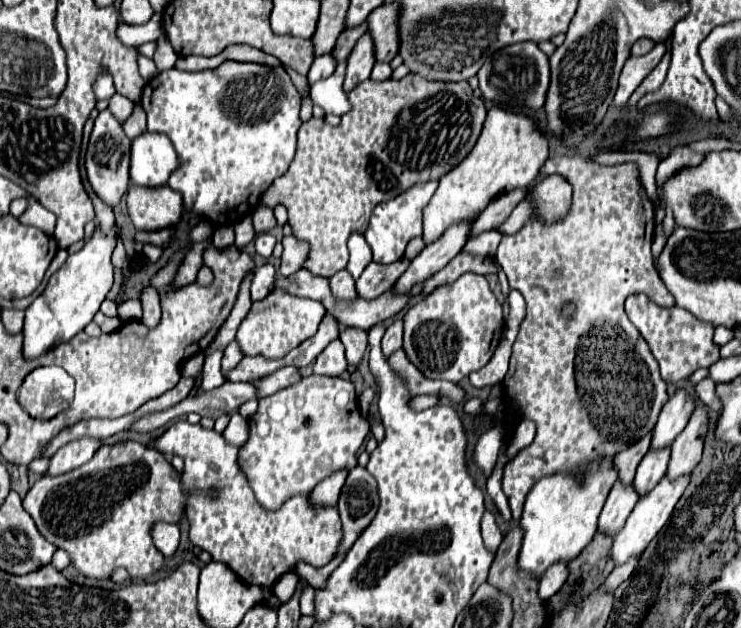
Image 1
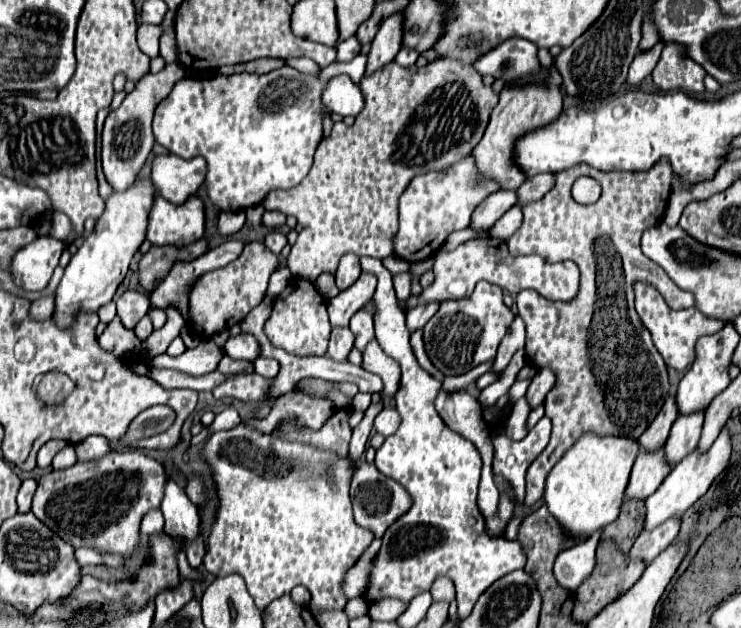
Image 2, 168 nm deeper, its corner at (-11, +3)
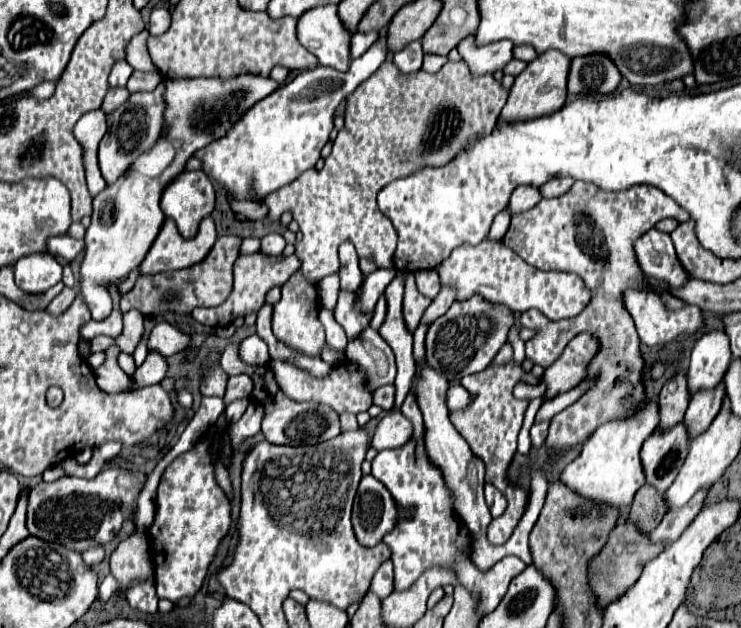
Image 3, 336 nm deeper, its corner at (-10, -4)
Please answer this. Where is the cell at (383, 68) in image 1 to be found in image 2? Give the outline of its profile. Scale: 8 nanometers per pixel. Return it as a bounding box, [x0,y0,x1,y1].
[394,47,420,67]

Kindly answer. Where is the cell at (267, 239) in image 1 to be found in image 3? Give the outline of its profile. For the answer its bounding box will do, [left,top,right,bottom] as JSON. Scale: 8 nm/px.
[261,234,286,256]

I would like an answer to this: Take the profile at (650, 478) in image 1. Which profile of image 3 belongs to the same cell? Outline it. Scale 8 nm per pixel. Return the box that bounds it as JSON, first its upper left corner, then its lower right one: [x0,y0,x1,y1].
[683,382,725,440]

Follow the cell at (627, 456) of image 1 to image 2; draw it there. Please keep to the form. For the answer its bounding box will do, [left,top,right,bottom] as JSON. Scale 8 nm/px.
[638,395,678,451]

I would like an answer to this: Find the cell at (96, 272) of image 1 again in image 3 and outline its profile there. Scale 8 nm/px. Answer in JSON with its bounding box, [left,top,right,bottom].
[79,76,279,320]

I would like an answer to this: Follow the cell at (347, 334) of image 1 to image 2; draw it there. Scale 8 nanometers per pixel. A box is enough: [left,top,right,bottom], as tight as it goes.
[350,309,374,351]

